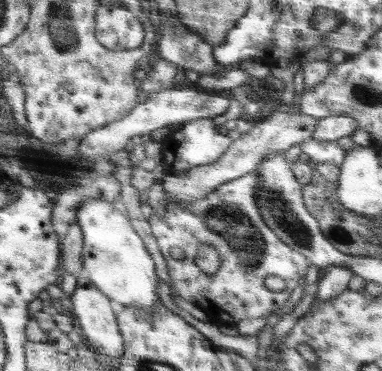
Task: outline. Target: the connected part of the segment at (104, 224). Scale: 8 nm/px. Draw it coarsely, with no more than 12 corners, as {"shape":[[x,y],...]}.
{"shape":[[112,204],[78,206],[82,268],[124,307],[161,304],[154,261]]}

